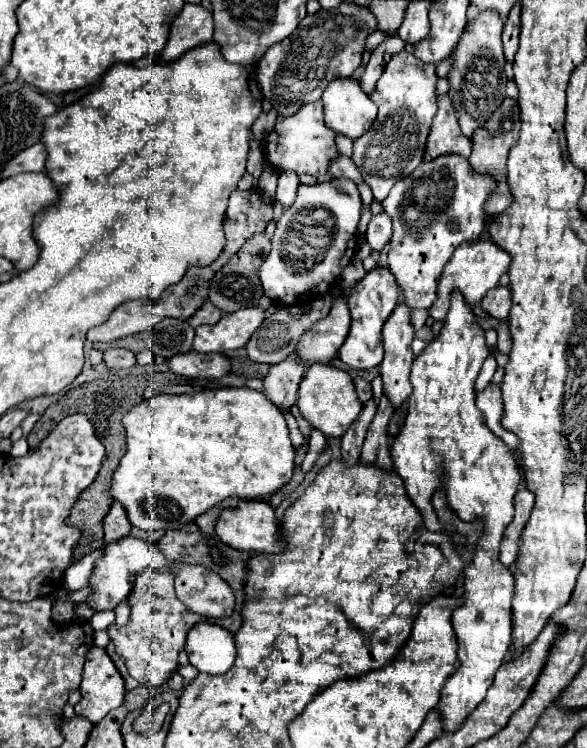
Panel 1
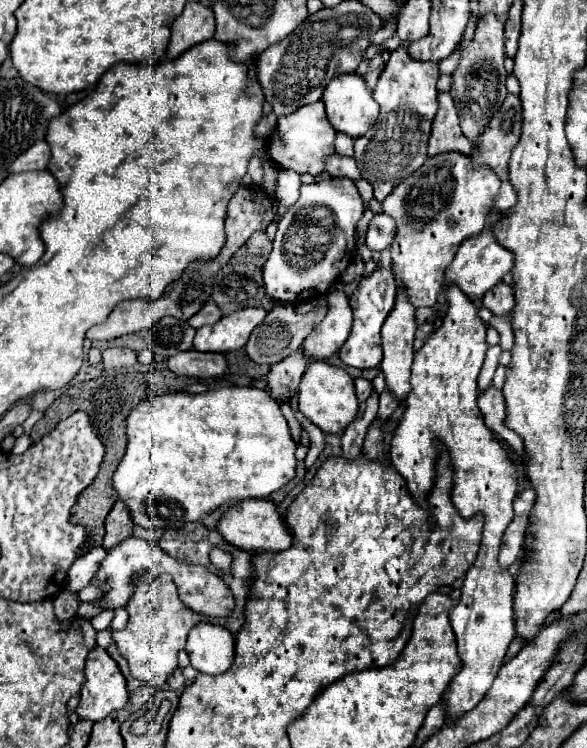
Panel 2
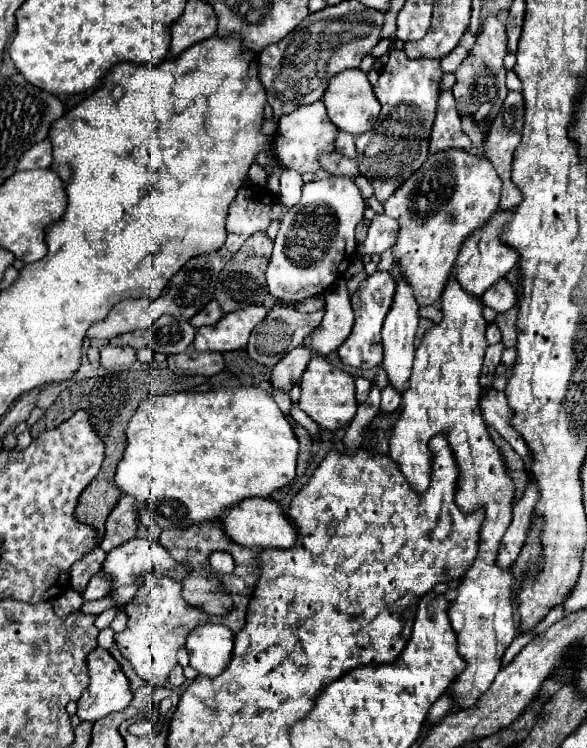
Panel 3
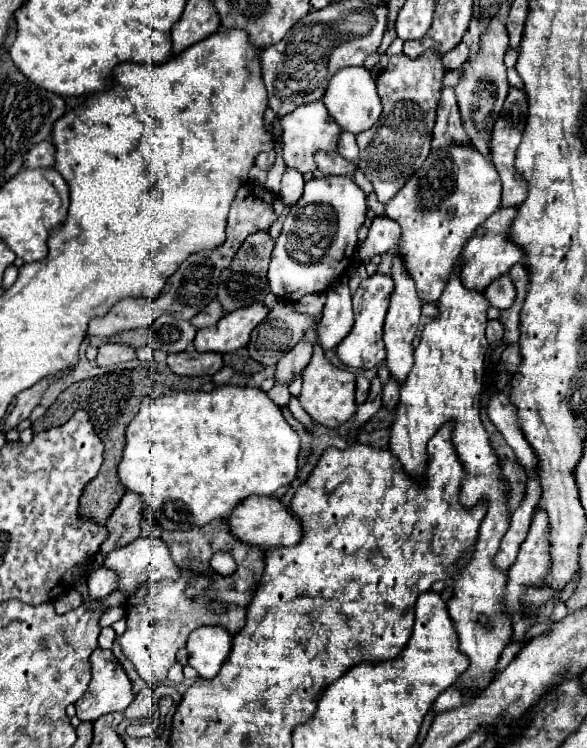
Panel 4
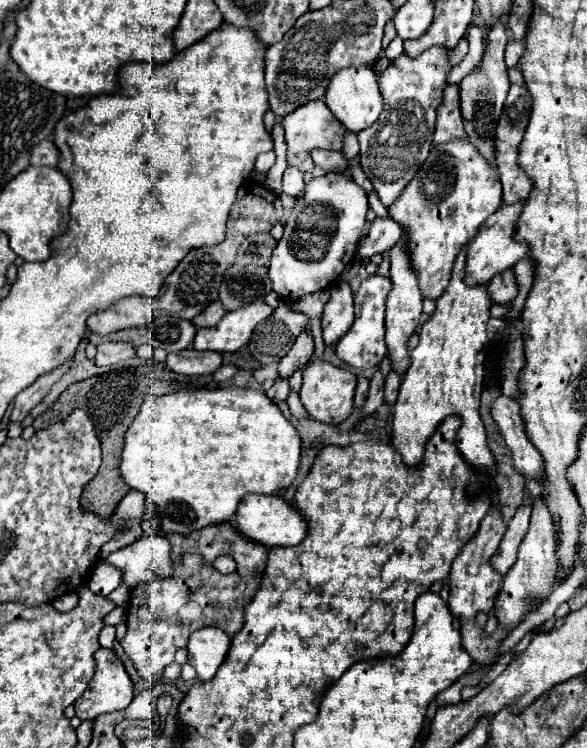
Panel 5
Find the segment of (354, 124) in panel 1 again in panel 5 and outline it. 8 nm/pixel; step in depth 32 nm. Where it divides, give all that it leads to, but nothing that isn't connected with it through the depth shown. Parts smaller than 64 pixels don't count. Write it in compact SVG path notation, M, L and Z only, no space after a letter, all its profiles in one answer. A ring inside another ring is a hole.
M368 66L344 68L344 70L336 72L336 76L332 76L332 80L328 84L324 102L326 102L328 110L336 116L336 120L348 132L360 132L364 128L370 128L382 112L382 100L380 100L380 92L378 92L378 84L376 84L376 74Z

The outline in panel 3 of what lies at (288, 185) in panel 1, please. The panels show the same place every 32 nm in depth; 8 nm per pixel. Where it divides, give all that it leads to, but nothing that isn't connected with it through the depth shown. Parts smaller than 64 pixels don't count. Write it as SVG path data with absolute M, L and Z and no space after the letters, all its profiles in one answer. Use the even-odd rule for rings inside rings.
M282 170L280 174L280 190L278 190L278 200L282 206L294 206L300 200L302 192L302 176L296 174L294 170Z

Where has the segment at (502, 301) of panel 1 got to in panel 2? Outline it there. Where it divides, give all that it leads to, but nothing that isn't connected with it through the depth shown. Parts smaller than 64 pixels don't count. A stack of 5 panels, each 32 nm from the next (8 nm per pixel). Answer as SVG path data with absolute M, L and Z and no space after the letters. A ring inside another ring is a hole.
M498 282L482 298L482 306L488 308L494 316L506 316L512 310L512 304L514 304L512 288L508 284L502 284L502 282Z

